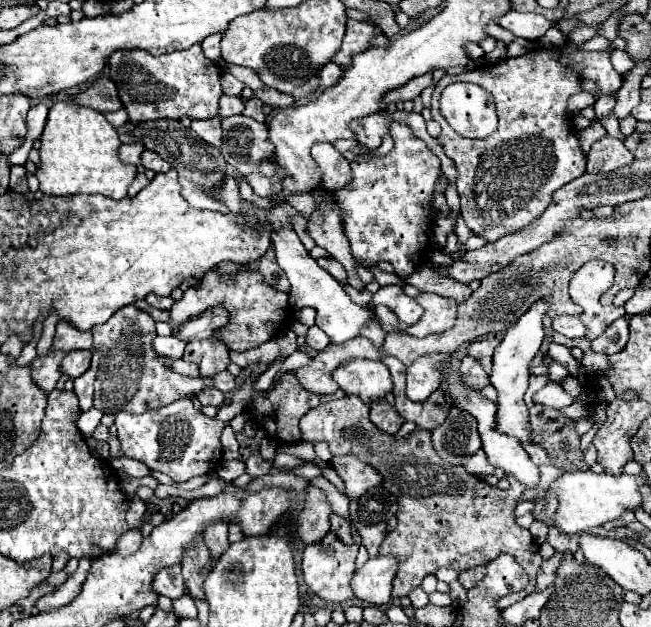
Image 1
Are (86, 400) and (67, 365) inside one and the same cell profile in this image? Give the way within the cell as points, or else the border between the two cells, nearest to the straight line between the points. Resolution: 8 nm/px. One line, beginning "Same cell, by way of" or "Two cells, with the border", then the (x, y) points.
Two cells, with the border (74, 379), (79, 378), (80, 376), (82, 376), (82, 374), (85, 374), (86, 370), (90, 368), (91, 359), (93, 356), (92, 352)

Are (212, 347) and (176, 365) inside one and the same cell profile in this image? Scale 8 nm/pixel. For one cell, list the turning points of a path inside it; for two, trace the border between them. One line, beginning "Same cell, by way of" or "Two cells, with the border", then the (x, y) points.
Two cells, with the border (182, 359), (188, 362), (198, 364), (198, 366), (200, 367), (201, 377)

